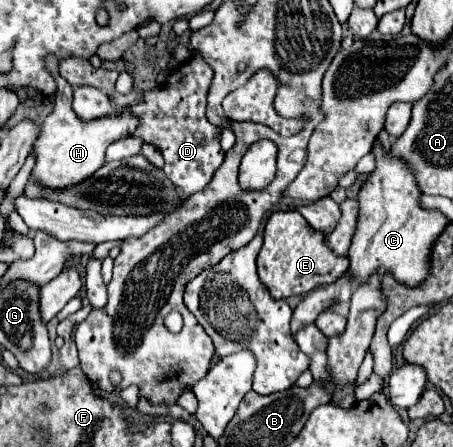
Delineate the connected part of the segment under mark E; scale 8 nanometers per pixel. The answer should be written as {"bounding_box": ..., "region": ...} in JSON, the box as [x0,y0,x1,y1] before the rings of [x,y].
{"bounding_box":[257,210,349,298],"region":[[[291,210],[273,212],[269,216],[263,232],[263,246],[259,250],[257,268],[261,282],[271,292],[271,298],[287,298],[293,294],[307,294],[317,286],[339,280],[349,268],[349,260],[345,256],[333,254],[325,246],[325,236],[313,230],[299,212]]]}

